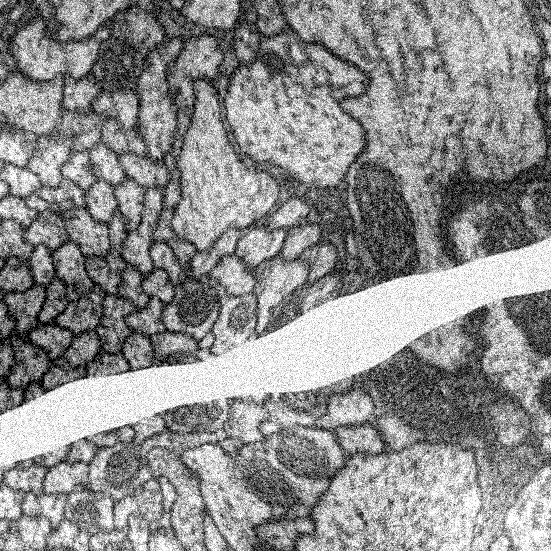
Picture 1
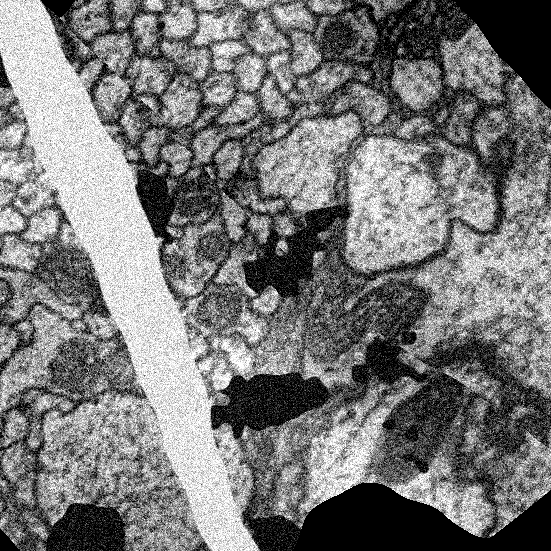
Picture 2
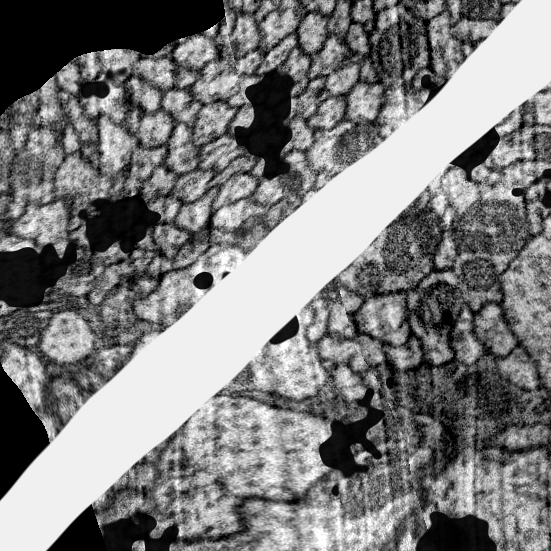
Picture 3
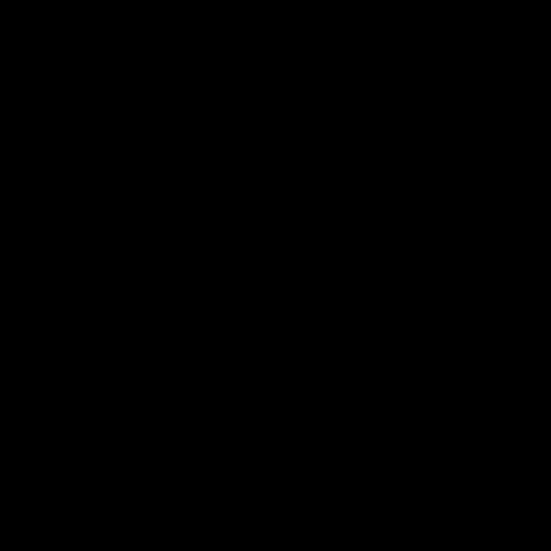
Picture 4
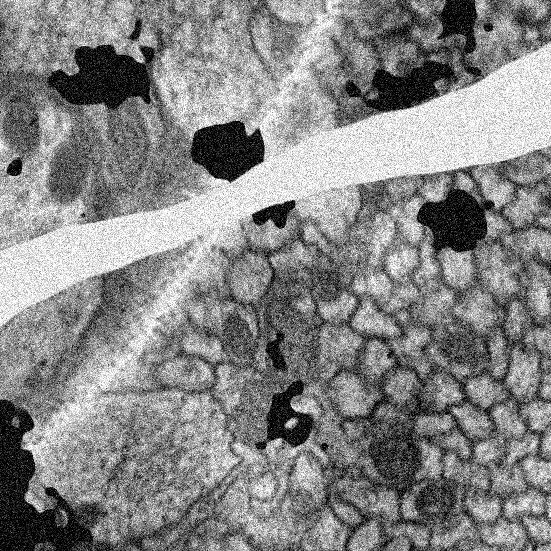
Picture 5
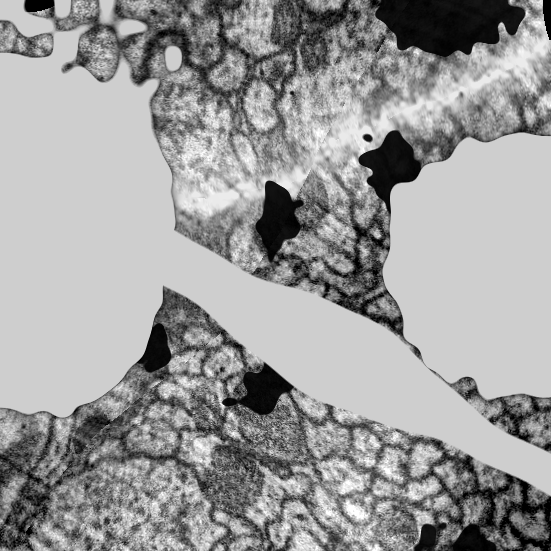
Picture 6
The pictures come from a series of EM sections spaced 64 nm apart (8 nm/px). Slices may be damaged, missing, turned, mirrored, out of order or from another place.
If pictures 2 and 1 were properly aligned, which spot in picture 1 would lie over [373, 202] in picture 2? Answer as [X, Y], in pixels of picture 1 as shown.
[282, 138]

